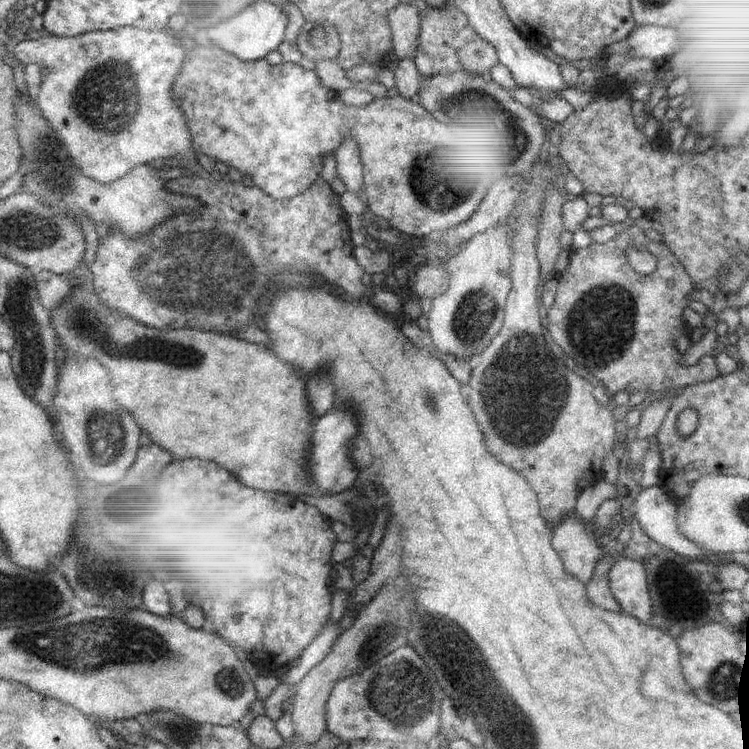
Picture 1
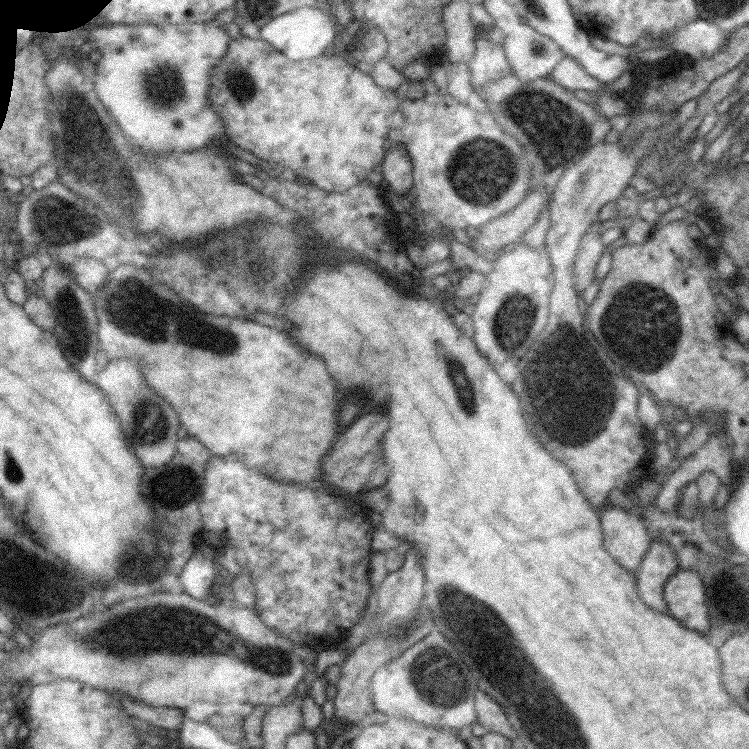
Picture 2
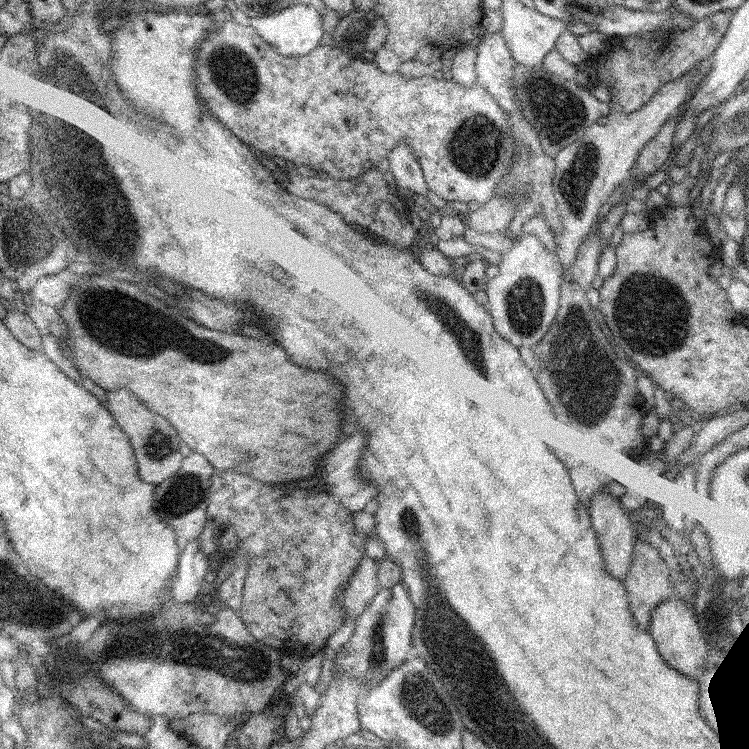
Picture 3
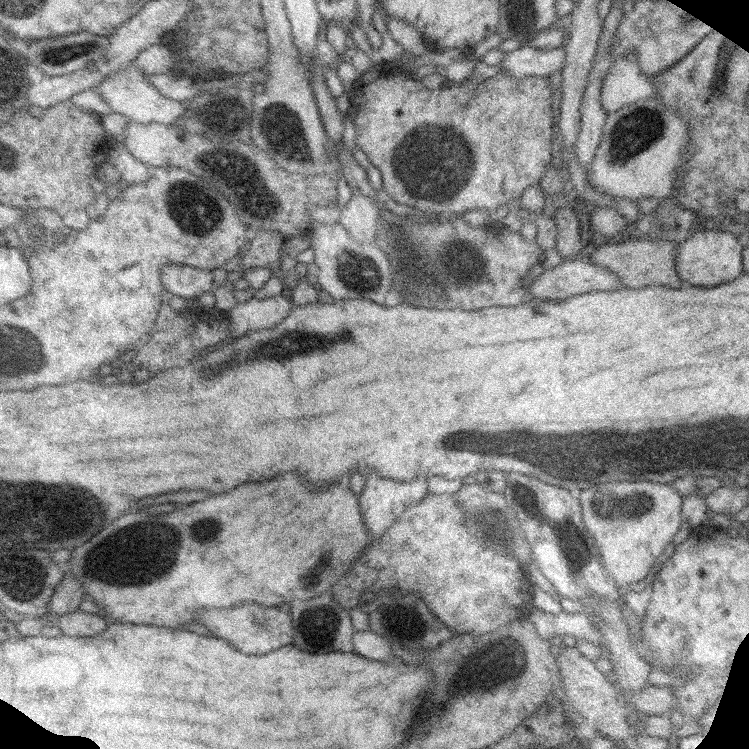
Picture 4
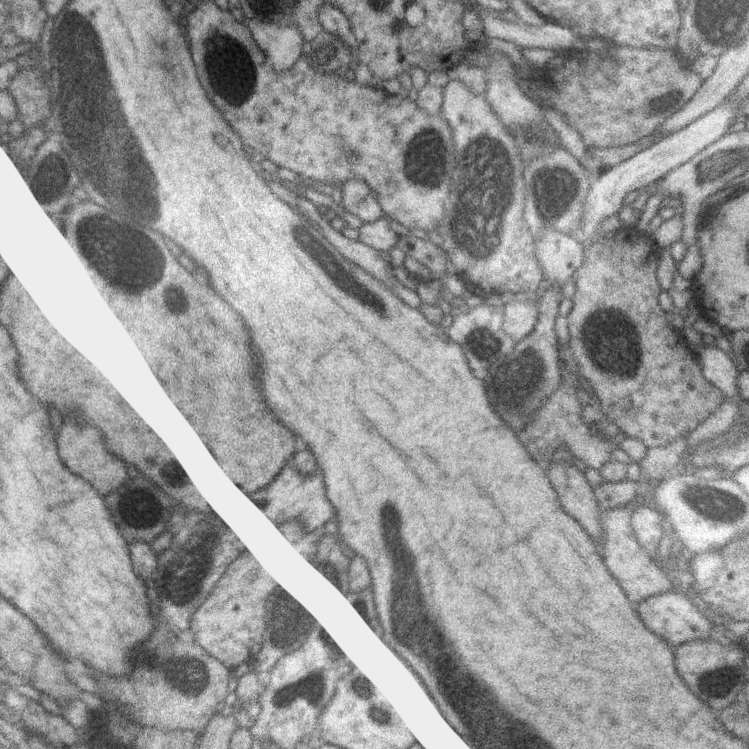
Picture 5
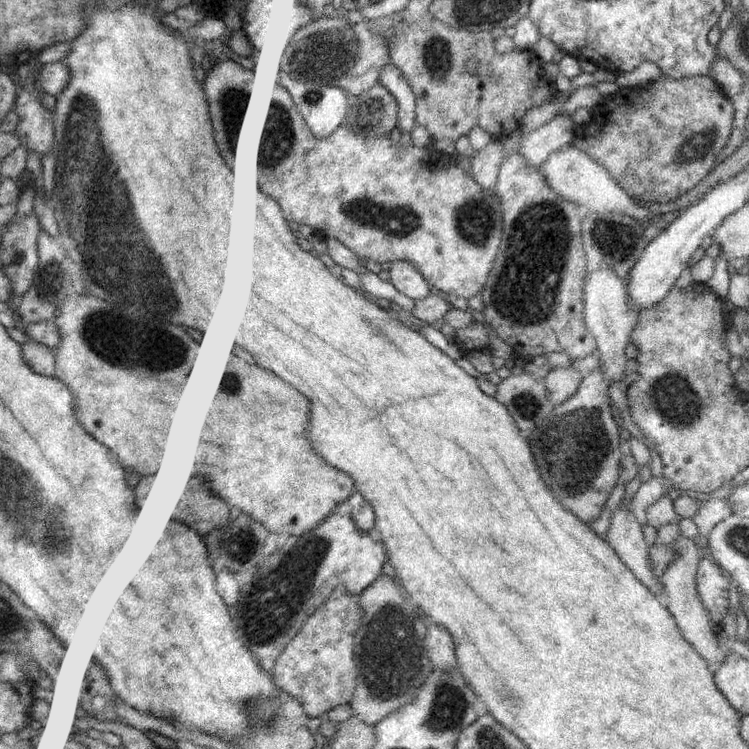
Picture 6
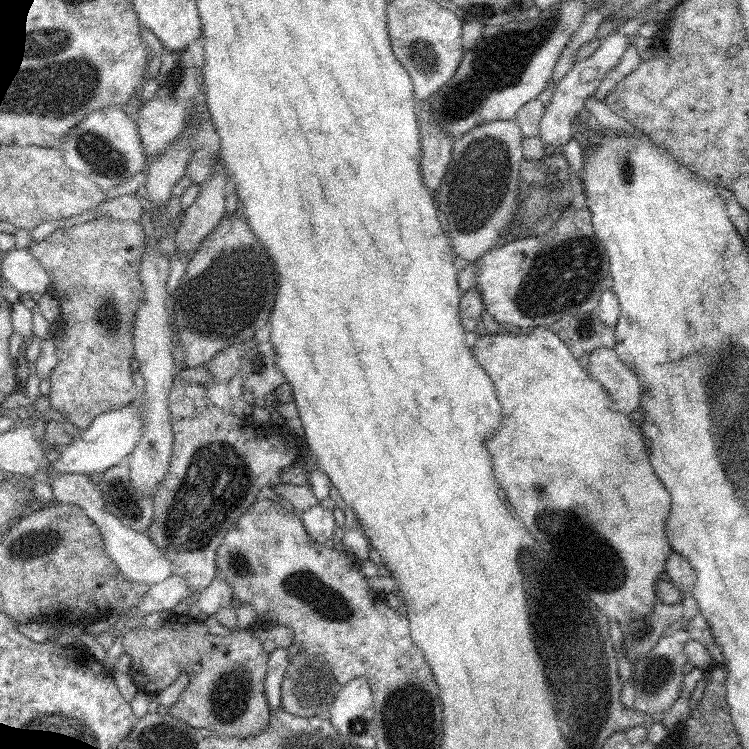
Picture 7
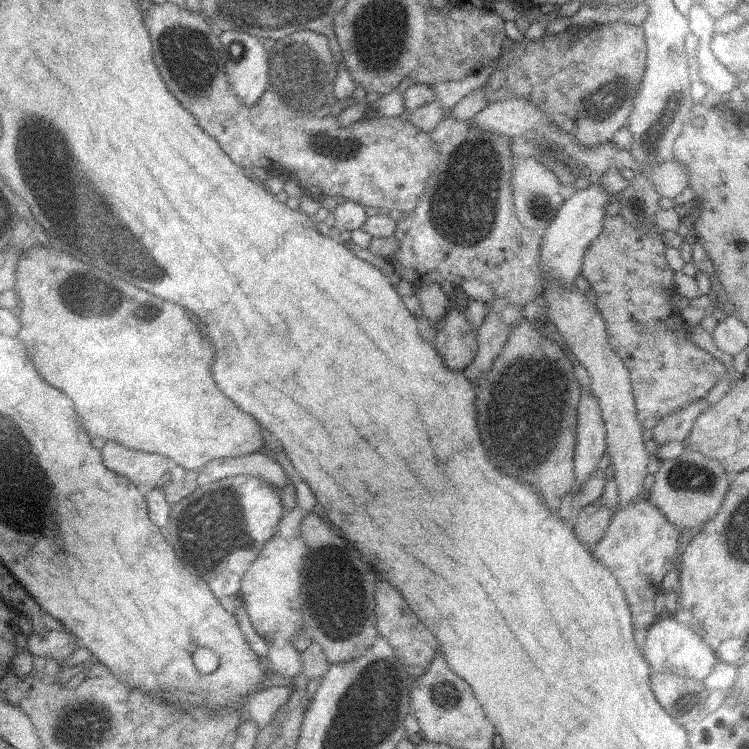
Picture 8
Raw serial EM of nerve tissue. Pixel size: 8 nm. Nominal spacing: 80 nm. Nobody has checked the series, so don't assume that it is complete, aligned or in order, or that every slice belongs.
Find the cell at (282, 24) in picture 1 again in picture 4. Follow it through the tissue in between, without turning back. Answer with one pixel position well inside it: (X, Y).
(7, 273)

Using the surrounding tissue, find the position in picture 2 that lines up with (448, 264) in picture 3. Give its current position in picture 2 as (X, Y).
(431, 286)

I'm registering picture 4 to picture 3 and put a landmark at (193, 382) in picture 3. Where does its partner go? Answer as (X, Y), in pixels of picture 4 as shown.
(226, 557)

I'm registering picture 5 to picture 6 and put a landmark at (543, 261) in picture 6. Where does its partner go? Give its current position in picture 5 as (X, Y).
(486, 199)

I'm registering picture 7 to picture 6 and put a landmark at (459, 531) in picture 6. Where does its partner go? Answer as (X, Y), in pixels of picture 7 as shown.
(372, 264)

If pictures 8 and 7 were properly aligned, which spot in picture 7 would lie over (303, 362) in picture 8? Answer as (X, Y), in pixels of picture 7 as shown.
(422, 403)

